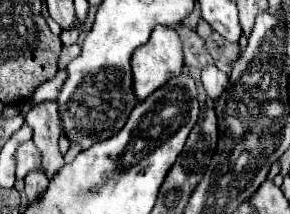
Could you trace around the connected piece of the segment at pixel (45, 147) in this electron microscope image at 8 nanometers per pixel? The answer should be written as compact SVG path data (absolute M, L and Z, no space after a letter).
M41 103L25 115L25 123L33 129L33 143L37 145L43 161L43 173L53 179L53 173L61 169L63 155L57 147L61 135L61 119L57 113L57 103Z

